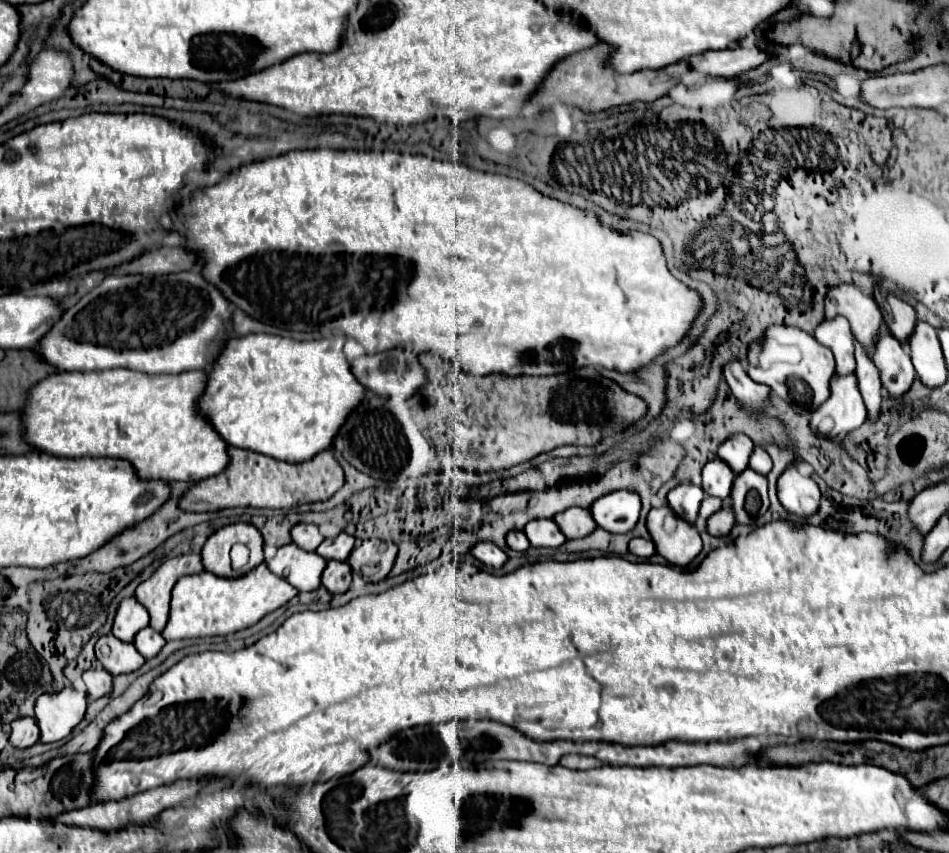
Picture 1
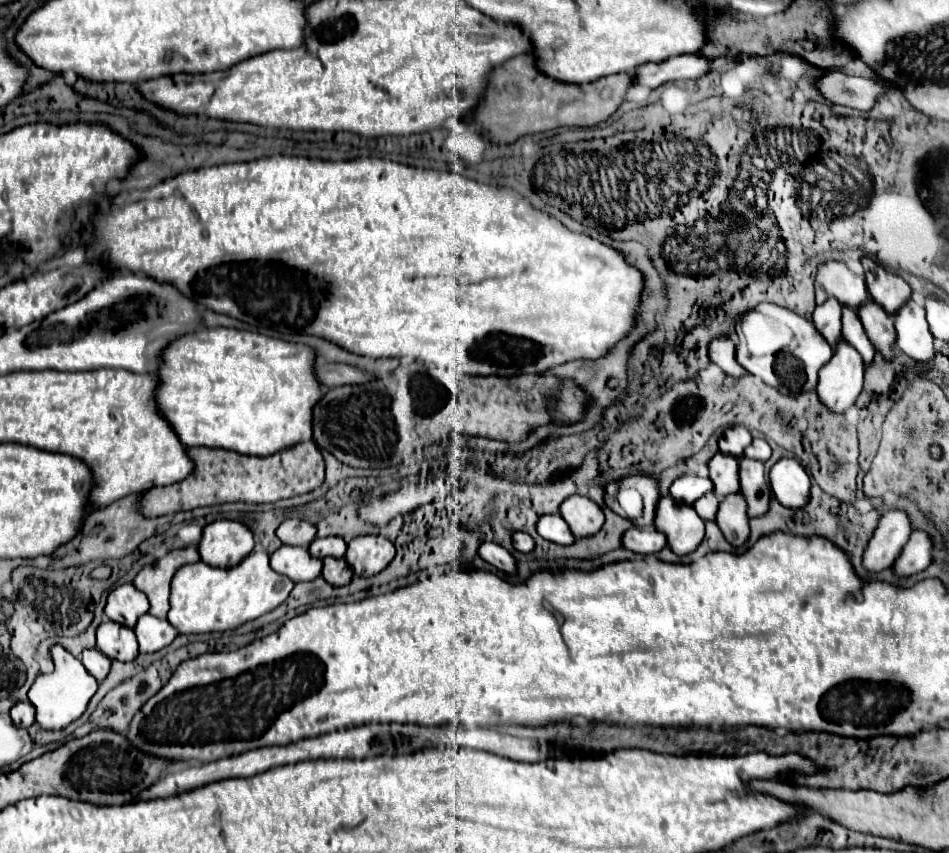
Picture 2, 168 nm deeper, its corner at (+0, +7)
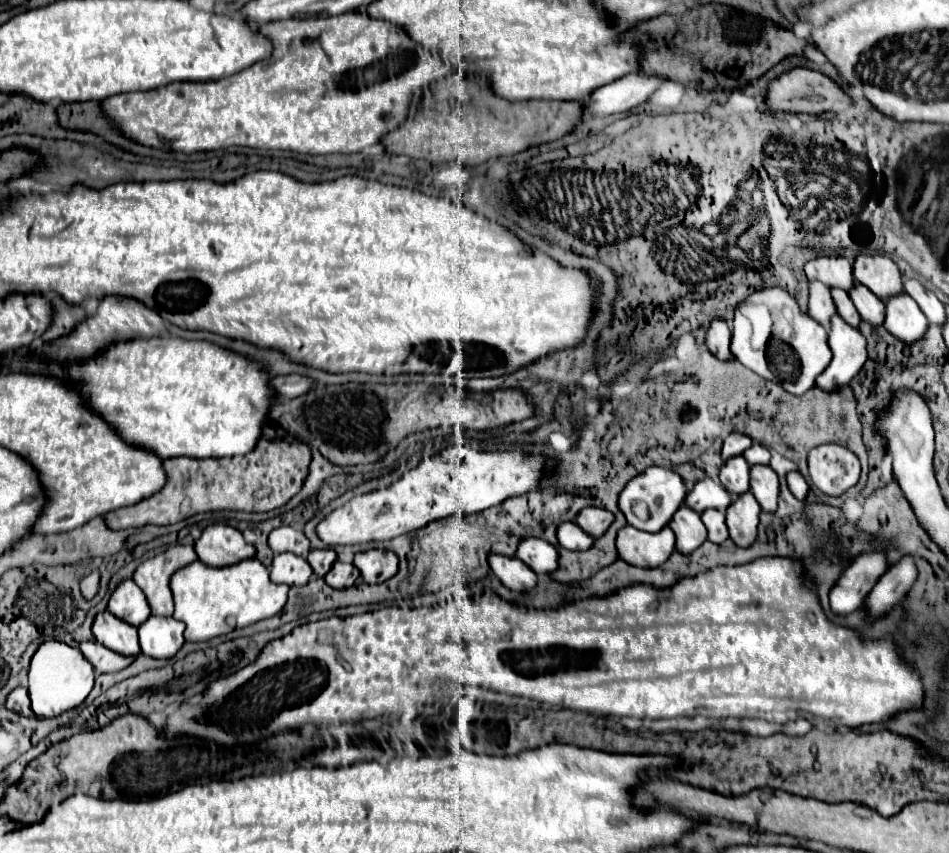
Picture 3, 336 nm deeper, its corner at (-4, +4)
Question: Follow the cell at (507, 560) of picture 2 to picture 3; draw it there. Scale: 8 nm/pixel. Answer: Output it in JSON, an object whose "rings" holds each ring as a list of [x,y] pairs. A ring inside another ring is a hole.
{"rings":[[[490,555],[488,563],[494,575],[514,591],[530,591],[536,585],[536,573],[518,557]]]}

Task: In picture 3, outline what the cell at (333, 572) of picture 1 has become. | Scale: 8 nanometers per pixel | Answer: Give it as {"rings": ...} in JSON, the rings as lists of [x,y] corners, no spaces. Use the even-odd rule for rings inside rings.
{"rings":[[[336,561],[334,567],[326,573],[324,581],[334,589],[346,589],[346,587],[352,587],[358,577],[360,577],[360,571],[352,563]]]}

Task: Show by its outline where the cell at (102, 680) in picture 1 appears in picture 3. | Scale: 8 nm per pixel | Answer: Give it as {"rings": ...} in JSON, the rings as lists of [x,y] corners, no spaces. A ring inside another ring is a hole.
{"rings":[[[86,641],[86,643],[80,645],[80,649],[82,649],[84,657],[92,663],[92,667],[98,675],[120,671],[120,669],[128,667],[134,661],[132,657],[124,657],[124,655],[118,655],[118,653],[106,649],[98,641]]]}

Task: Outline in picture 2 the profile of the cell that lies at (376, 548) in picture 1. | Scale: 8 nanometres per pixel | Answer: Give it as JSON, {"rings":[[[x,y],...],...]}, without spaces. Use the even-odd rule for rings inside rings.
{"rings":[[[358,536],[348,542],[344,558],[354,574],[374,576],[392,562],[394,554],[394,544],[384,536]]]}

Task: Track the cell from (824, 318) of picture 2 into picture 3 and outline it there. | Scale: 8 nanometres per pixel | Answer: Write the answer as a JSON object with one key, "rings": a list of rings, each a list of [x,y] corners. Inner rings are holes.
{"rings":[[[810,283],[810,303],[808,315],[818,321],[826,331],[830,329],[830,321],[836,315],[836,305],[830,295],[830,289],[824,283]]]}

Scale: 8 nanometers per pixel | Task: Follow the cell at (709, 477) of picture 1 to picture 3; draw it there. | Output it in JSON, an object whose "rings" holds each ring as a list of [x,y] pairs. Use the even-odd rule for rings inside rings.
{"rings":[[[736,455],[728,459],[720,467],[720,483],[722,487],[732,495],[742,495],[748,491],[748,479],[750,479],[750,465],[742,455]]]}

